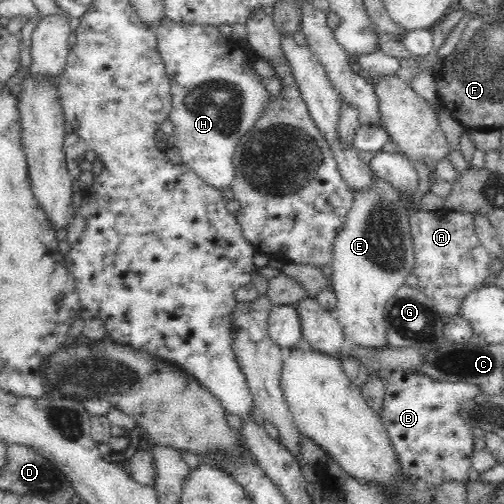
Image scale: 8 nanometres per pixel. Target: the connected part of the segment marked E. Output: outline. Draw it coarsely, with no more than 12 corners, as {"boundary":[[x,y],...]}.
{"boundary":[[372,171],[334,236],[332,310],[351,346],[387,346],[413,274],[400,193]]}

